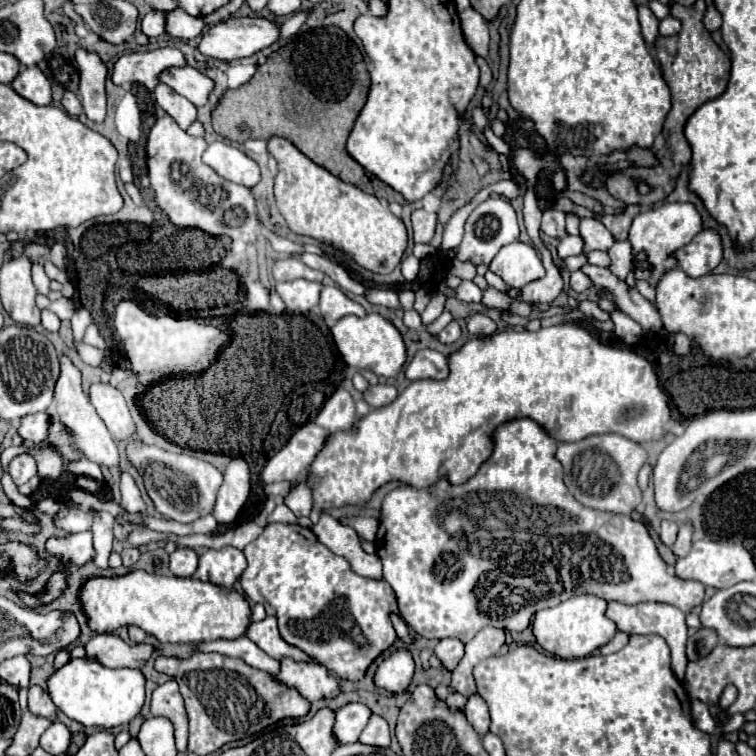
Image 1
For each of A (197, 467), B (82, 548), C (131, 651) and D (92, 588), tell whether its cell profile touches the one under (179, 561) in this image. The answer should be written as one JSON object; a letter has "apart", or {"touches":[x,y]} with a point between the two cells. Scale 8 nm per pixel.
{"A":"apart","B":"apart","C":"apart","D":{"touches":[180,576]}}

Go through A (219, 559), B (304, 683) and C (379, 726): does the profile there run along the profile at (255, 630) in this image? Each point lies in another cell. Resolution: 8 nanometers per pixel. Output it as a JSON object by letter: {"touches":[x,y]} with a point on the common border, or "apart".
{"A":"apart","B":{"touches":[293,659]},"C":"apart"}

